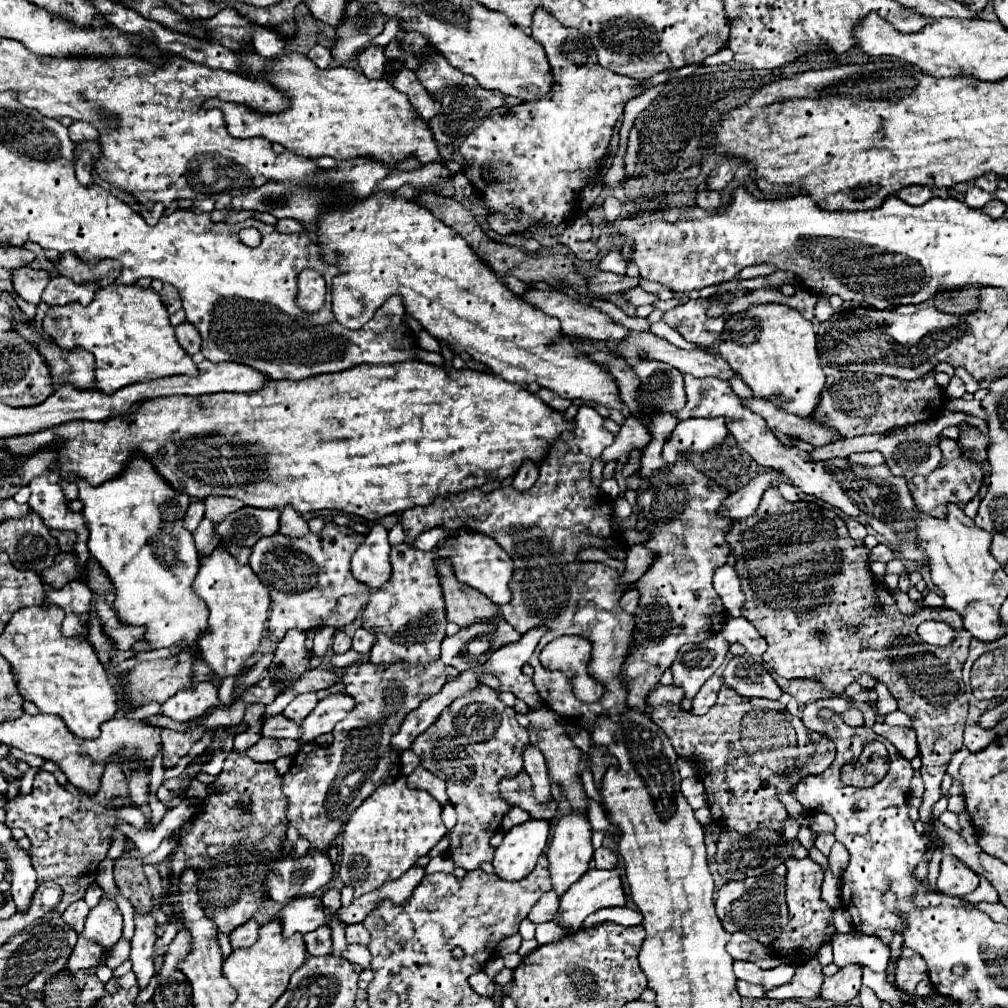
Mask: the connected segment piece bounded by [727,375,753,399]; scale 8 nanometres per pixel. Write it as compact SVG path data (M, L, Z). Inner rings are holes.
M733 375L733 377L731 377L731 379L727 379L727 381L729 381L731 389L733 389L733 391L735 391L739 397L743 397L743 399L745 399L747 395L749 395L749 397L753 397L753 393L749 391L749 387L747 387L747 385L745 385L745 383L743 383L743 381L737 377L737 375Z

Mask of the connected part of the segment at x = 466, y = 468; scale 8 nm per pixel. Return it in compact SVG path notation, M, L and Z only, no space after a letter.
M403 361L403 363L389 363L389 365L357 365L339 373L329 373L329 375L317 375L309 377L303 381L269 381L265 389L255 391L255 393L213 393L213 395L199 395L199 397L189 397L189 395L177 395L177 397L161 397L161 399L149 399L145 401L133 415L127 419L109 419L109 421L69 421L65 425L57 425L51 429L37 431L33 435L21 435L21 437L11 437L7 439L5 447L13 455L29 455L31 451L37 451L41 447L49 447L57 439L65 439L65 445L59 449L59 471L65 481L71 481L73 475L85 479L91 485L99 485L107 479L117 477L125 467L127 459L133 455L133 451L139 451L145 455L155 469L175 487L191 497L205 499L209 495L225 495L225 497L235 497L241 499L249 507L261 507L261 509L277 509L281 511L283 507L293 507L297 513L311 513L311 511L321 511L321 509L337 509L343 513L351 513L357 517L363 517L367 521L381 519L391 513L399 513L411 507L425 507L429 505L435 497L445 497L451 493L459 491L471 491L481 487L487 481L493 479L507 479L517 469L525 459L537 459L537 465L547 459L553 443L557 443L559 435L565 431L571 431L575 427L575 421L567 421L563 413L549 409L547 403L543 403L537 395L529 393L527 389L517 389L517 385L511 385L503 381L501 377L493 373L481 373L473 369L455 369L455 367L439 367L439 365L429 365L423 361Z

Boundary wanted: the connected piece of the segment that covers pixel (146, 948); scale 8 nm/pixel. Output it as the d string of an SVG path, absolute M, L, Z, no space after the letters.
M137 913L133 915L135 919L135 935L131 939L131 963L133 963L133 973L139 981L139 987L143 989L149 979L155 975L153 969L153 945L157 941L155 935L155 919L151 913Z

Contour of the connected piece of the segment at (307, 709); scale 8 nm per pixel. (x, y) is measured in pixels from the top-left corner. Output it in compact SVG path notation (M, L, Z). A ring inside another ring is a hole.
M301 693L301 695L297 695L297 699L293 699L291 703L289 703L289 707L285 707L285 717L289 717L289 719L295 719L295 721L301 721L301 719L305 719L313 709L315 709L315 705L317 705L317 693Z

